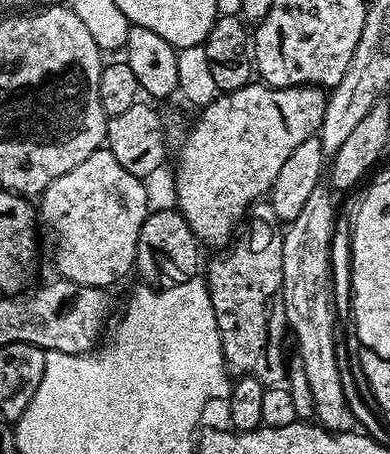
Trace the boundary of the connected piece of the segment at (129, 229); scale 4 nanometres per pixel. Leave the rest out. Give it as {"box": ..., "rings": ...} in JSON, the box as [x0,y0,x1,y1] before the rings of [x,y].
{"box":[38,149,150,289],"rings":[[[101,149],[90,153],[82,165],[74,165],[70,173],[62,173],[58,181],[50,181],[48,188],[38,199],[38,211],[60,240],[52,247],[52,259],[56,262],[55,274],[69,279],[79,287],[102,287],[112,289],[119,279],[127,277],[136,267],[136,242],[142,233],[150,204],[145,180],[134,177],[134,173],[122,169],[114,153]]]}

